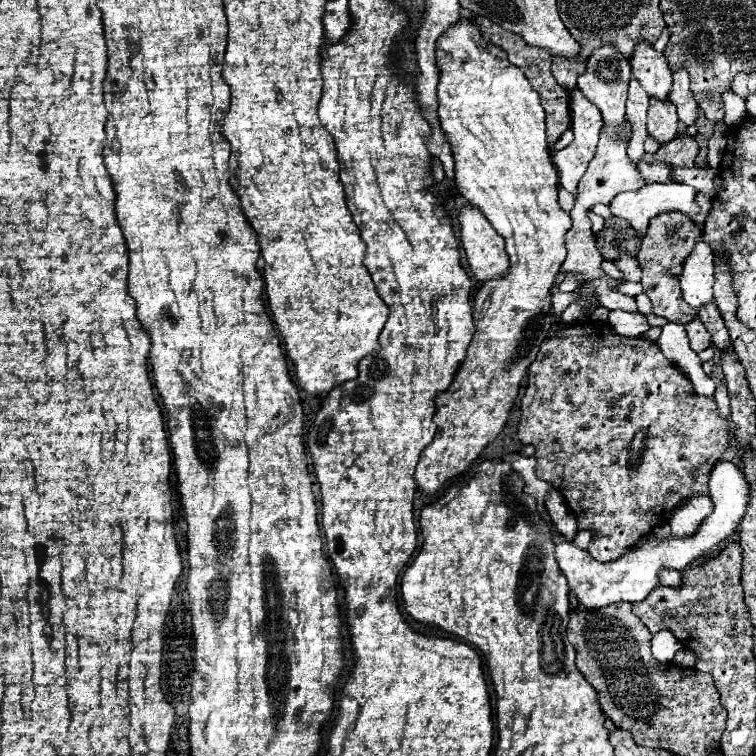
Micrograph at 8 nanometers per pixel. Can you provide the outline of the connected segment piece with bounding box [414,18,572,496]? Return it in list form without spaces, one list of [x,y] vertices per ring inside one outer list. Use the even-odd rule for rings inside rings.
[[[460,18],[452,24],[450,32],[440,36],[436,44],[436,66],[440,68],[438,80],[438,118],[454,154],[454,182],[458,192],[490,220],[494,230],[506,240],[510,256],[510,272],[498,280],[486,280],[476,292],[472,306],[472,320],[476,332],[468,346],[464,364],[460,364],[450,388],[436,398],[436,436],[424,448],[416,466],[416,484],[426,494],[438,494],[448,482],[454,482],[478,454],[502,432],[508,412],[520,390],[520,382],[534,362],[542,340],[552,326],[550,288],[566,258],[564,234],[570,230],[572,220],[558,204],[558,172],[550,156],[546,140],[544,110],[538,92],[532,90],[524,72],[508,62],[506,52],[488,44],[470,18]]]

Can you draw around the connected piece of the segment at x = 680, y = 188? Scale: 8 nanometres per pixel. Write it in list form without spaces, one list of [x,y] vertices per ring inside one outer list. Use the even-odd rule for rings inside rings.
[[[648,184],[634,192],[622,192],[610,204],[610,212],[628,220],[638,238],[646,236],[648,224],[656,214],[668,208],[698,208],[694,202],[694,188],[686,184]]]

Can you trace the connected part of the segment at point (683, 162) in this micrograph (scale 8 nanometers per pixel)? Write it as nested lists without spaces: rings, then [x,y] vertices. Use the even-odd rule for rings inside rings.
[[[686,136],[686,138],[672,140],[668,146],[666,144],[660,146],[660,150],[656,154],[646,154],[644,156],[644,162],[662,160],[670,168],[694,166],[696,154],[698,154],[698,142],[696,142],[696,138],[694,136]]]

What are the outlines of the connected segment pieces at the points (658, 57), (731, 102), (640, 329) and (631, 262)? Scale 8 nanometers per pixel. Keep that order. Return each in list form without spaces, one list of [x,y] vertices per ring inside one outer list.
[[[640,42],[632,52],[630,66],[632,66],[632,76],[644,86],[644,90],[650,96],[658,100],[668,98],[672,86],[672,70],[664,54],[656,52],[652,44]]]
[[[728,88],[728,90],[724,92],[724,96],[722,96],[722,102],[724,102],[724,112],[726,112],[724,124],[726,124],[726,126],[736,126],[736,124],[740,124],[740,120],[744,120],[744,116],[746,116],[744,98],[736,96],[736,94],[732,92],[732,88]]]
[[[646,308],[638,310],[636,314],[616,310],[616,312],[610,312],[608,322],[610,322],[610,326],[614,328],[616,334],[638,338],[638,336],[642,336],[644,332],[650,330],[650,324],[648,324],[648,320],[646,320],[646,314],[648,314],[648,312],[650,312],[650,310],[646,310]]]
[[[620,252],[618,258],[614,260],[616,268],[624,274],[624,280],[630,280],[630,282],[640,282],[640,276],[642,276],[642,268],[638,264],[638,260],[626,252]]]

